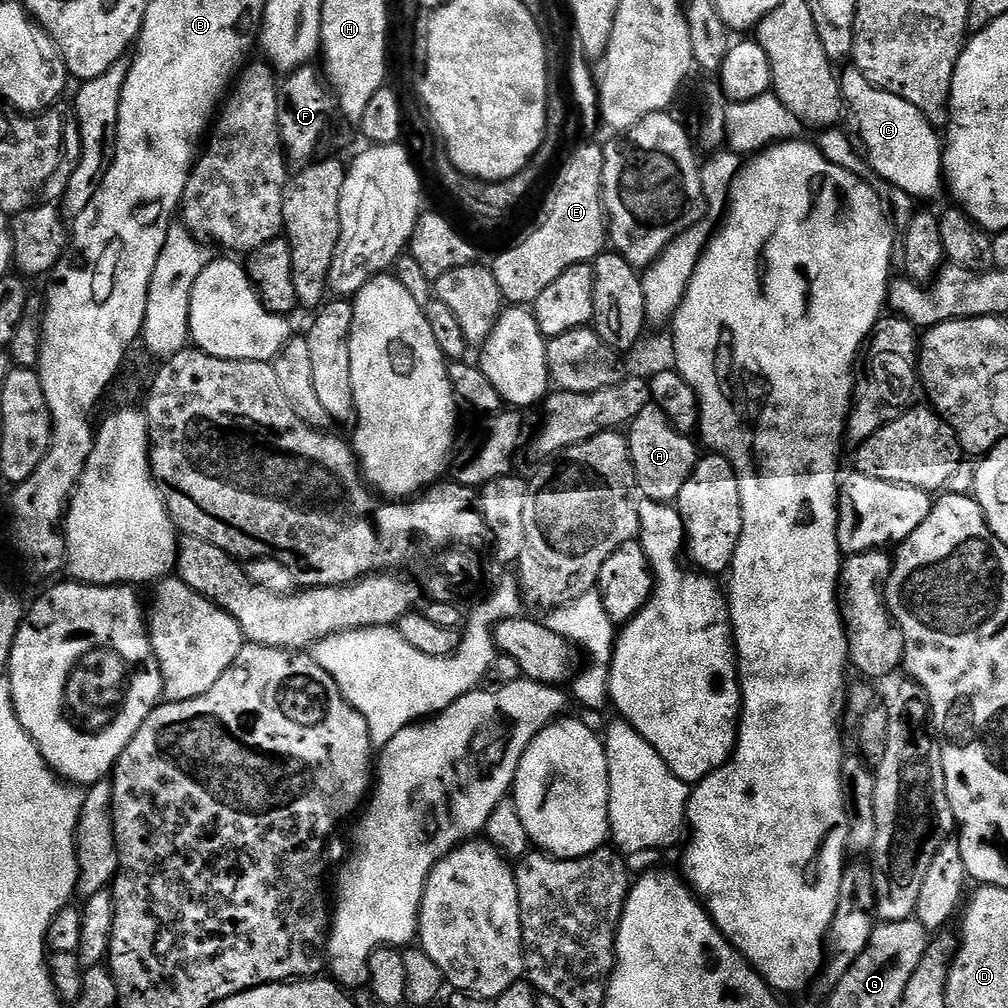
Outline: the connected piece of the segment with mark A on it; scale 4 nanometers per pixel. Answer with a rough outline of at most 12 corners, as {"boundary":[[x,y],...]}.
{"boundary":[[654,403],[627,425],[639,495],[672,504],[697,441]]}

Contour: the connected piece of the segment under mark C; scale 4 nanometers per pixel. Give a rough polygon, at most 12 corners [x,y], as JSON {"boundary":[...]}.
{"boundary":[[854,66],[839,78],[867,167],[913,201],[946,188],[941,133]]}

